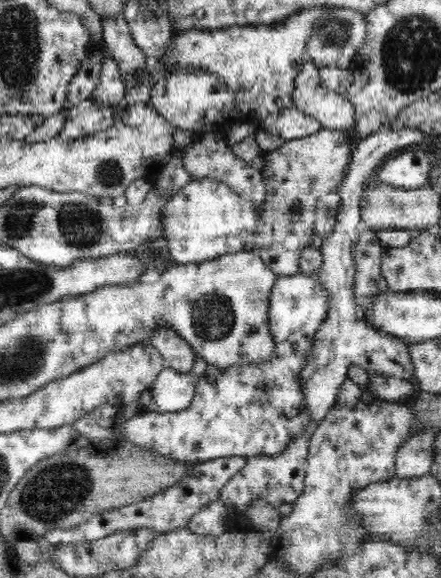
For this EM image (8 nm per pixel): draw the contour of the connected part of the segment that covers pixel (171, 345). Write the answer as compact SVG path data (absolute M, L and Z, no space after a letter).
M161 326L153 332L149 341L159 350L167 367L179 372L191 373L195 352L193 347L174 330L168 326Z

